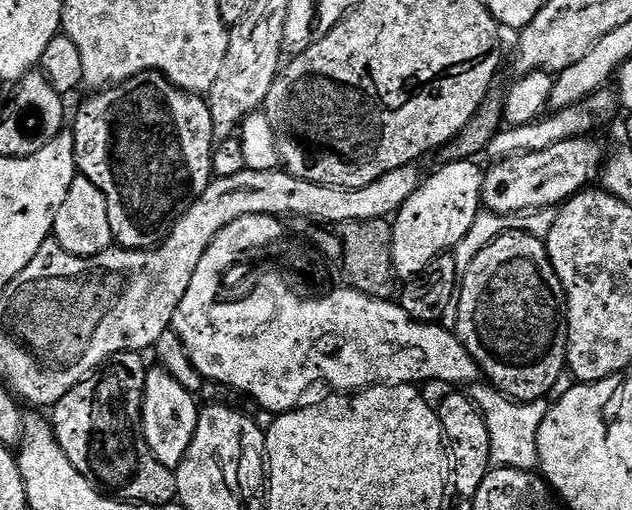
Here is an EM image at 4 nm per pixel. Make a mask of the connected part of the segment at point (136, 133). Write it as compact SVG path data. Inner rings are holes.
M145 71L131 79L125 79L123 83L115 83L114 86L99 90L82 108L78 116L72 119L72 134L74 137L74 152L76 153L76 165L78 174L83 179L92 181L100 193L104 193L104 201L108 201L108 221L112 225L112 237L114 243L120 247L127 247L130 251L148 251L151 247L158 246L170 236L170 230L192 209L192 205L208 189L212 181L210 170L214 167L214 118L210 112L210 104L203 96L191 95L189 91L182 91L172 81L168 81L159 71Z

